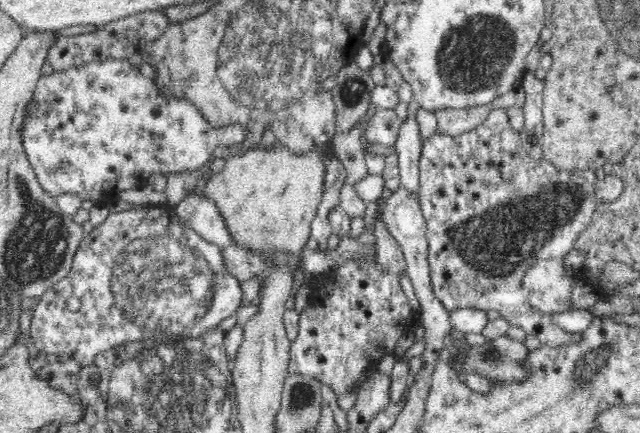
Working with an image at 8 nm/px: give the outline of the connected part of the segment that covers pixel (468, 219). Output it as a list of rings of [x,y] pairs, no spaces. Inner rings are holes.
[[[486,119],[482,124],[471,129],[471,131],[465,132],[457,137],[448,135],[447,132],[441,132],[438,130],[429,135],[427,139],[423,139],[423,145],[421,145],[421,155],[419,159],[419,188],[416,191],[418,196],[418,203],[421,207],[423,218],[425,219],[425,231],[428,241],[427,248],[427,263],[429,268],[429,280],[431,280],[432,294],[443,304],[443,307],[447,311],[459,309],[459,308],[475,308],[479,311],[489,311],[489,308],[493,308],[493,311],[497,311],[501,316],[512,320],[517,325],[520,325],[527,334],[532,334],[538,337],[542,344],[548,346],[556,346],[560,343],[570,344],[569,333],[563,331],[558,325],[552,322],[551,316],[543,318],[543,315],[536,309],[532,309],[528,305],[528,292],[523,287],[522,279],[525,273],[535,263],[546,261],[552,261],[561,259],[564,255],[567,255],[571,249],[575,248],[575,243],[583,231],[585,231],[586,225],[592,221],[594,211],[598,206],[597,195],[595,194],[596,183],[598,181],[596,175],[575,175],[575,173],[569,173],[569,179],[561,179],[561,170],[557,171],[555,167],[546,162],[544,158],[535,159],[527,149],[523,147],[522,138],[517,129],[513,129],[507,121],[503,119],[499,125],[493,123],[493,119]]]

